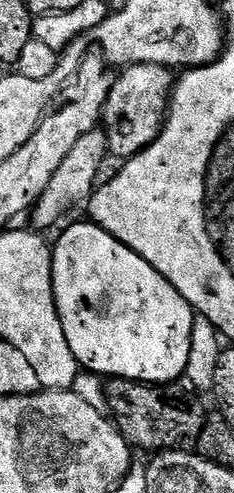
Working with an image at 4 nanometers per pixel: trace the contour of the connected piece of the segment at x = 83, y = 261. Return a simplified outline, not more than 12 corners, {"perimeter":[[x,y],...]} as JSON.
{"perimeter":[[97,224],[52,248],[77,365],[170,384],[197,313]]}

